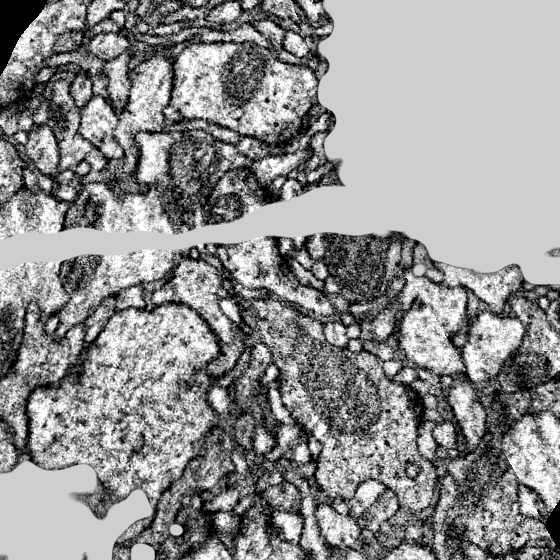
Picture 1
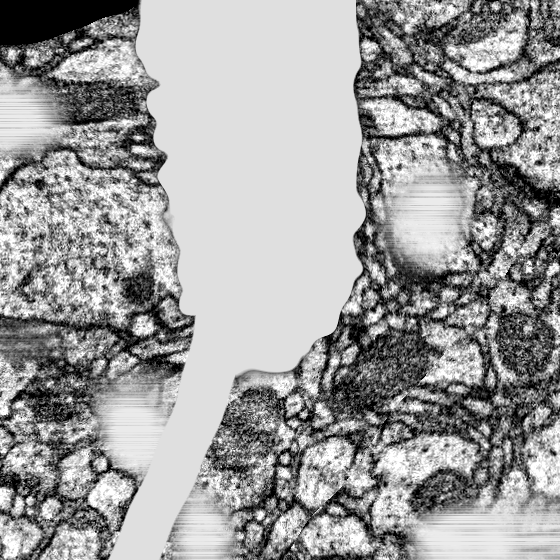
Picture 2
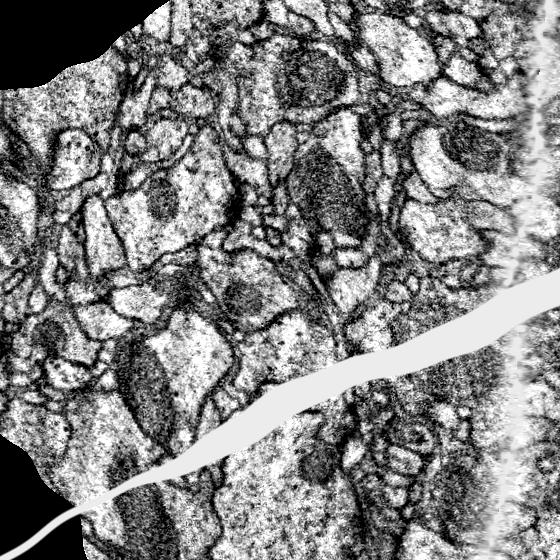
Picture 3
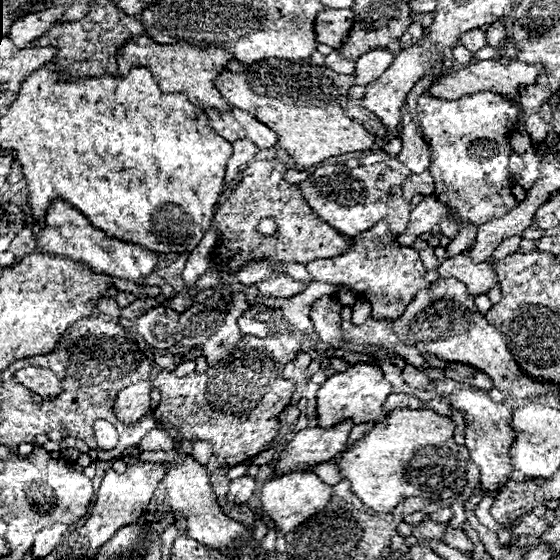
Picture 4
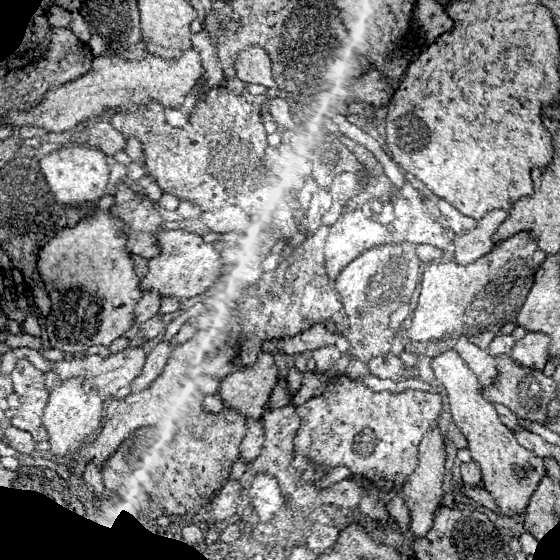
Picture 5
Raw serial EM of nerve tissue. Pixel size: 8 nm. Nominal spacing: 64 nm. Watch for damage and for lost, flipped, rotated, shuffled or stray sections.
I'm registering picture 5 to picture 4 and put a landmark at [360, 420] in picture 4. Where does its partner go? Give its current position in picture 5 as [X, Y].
[144, 263]

